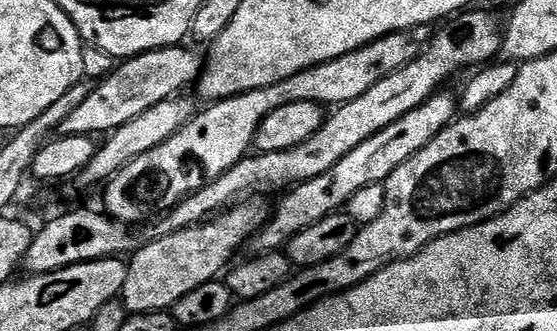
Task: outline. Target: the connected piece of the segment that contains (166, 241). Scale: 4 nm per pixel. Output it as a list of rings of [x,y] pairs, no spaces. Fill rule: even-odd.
[[[248,202],[236,204],[218,216],[175,232],[172,236],[151,238],[144,248],[142,245],[130,257],[127,264],[127,277],[121,293],[123,305],[131,314],[168,311],[181,298],[185,298],[189,290],[197,290],[197,286],[205,286],[205,282],[226,273],[235,251],[242,244],[244,247],[264,223],[265,212],[263,216],[259,202]]]

